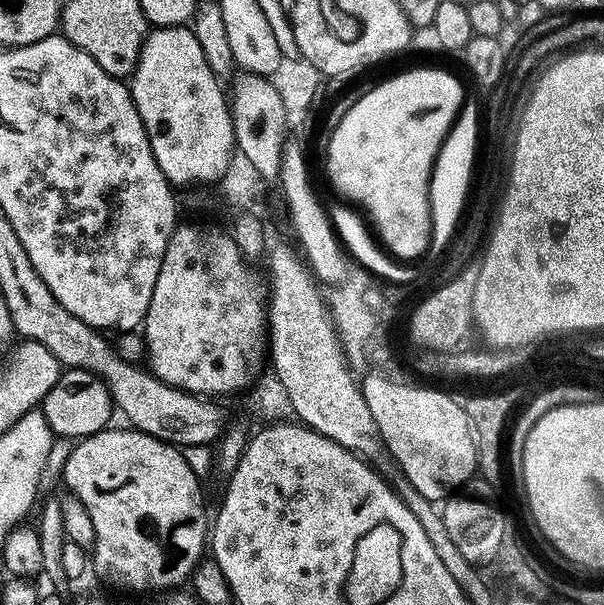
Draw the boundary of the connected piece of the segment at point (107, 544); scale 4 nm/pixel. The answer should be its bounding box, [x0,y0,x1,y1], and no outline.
[62,427,210,587]

